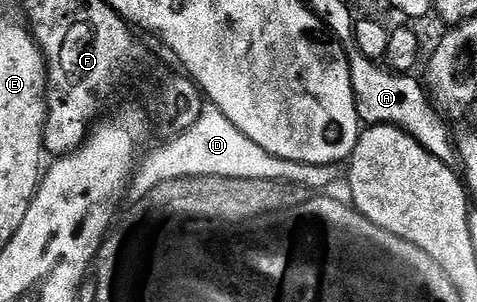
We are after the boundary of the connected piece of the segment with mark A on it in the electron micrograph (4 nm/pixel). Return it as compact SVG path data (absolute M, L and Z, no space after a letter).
M356 48L349 49L348 67L350 68L350 84L354 88L354 100L358 108L361 123L369 127L392 125L408 133L414 141L440 160L442 164L453 168L459 167L460 156L454 149L454 134L448 131L445 115L436 108L425 83L418 77L407 78L404 72L383 70L381 63L374 59L364 58Z

